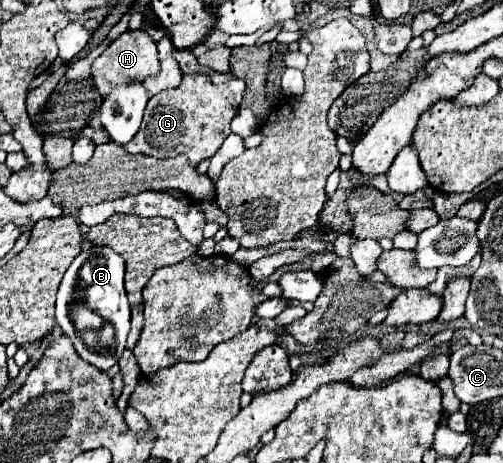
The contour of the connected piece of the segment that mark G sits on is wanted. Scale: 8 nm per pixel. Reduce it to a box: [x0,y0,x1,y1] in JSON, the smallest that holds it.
[123,74,245,166]

